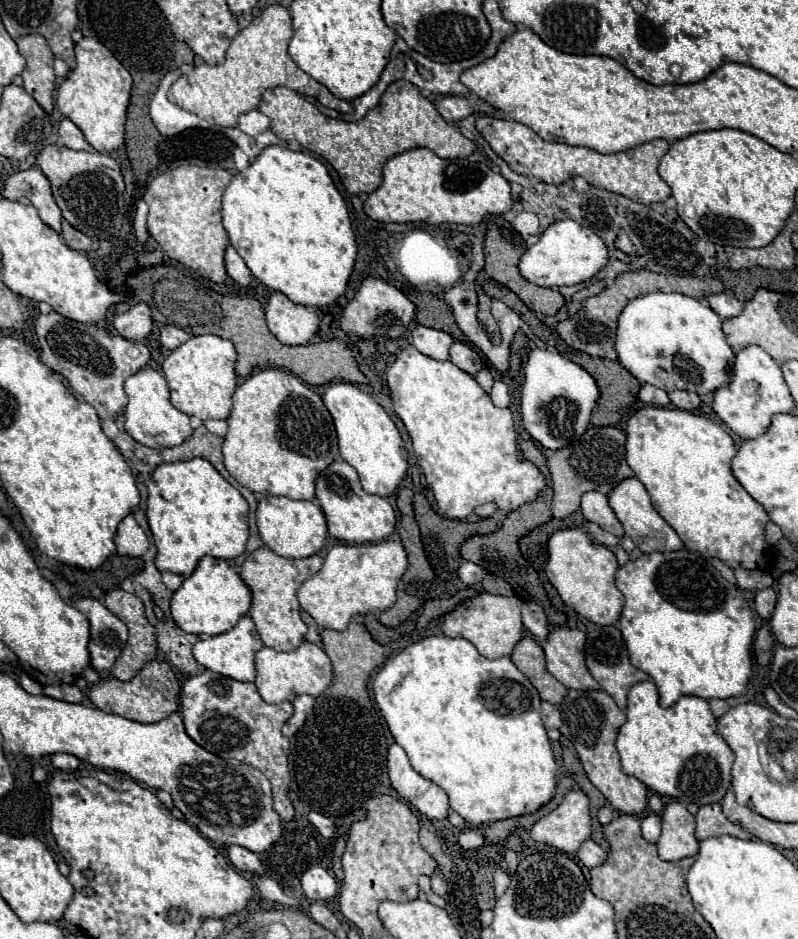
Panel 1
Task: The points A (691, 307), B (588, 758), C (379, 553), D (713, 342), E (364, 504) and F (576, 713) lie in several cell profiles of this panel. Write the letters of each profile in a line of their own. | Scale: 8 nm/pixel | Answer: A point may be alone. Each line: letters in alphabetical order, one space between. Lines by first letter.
A D
B F
C
E

